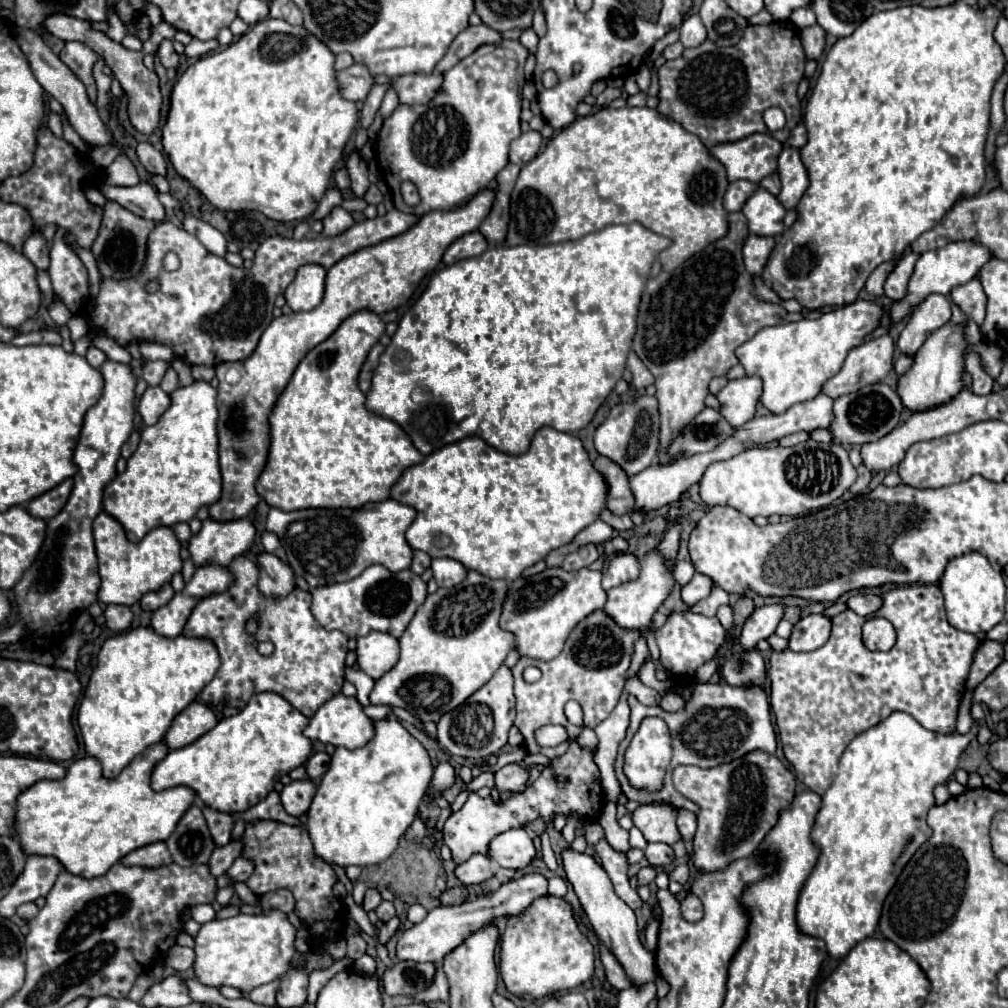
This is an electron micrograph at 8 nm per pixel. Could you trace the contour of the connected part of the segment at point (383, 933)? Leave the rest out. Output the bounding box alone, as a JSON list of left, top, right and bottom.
[378,918,400,944]

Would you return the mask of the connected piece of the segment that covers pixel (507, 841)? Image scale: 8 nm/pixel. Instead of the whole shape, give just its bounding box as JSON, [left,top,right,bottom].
[488,828,536,868]

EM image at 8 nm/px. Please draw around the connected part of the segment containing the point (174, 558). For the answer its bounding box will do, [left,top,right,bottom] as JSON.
[94,512,182,604]

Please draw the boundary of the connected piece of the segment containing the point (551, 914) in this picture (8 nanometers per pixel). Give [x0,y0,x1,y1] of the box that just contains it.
[500,896,594,1000]

